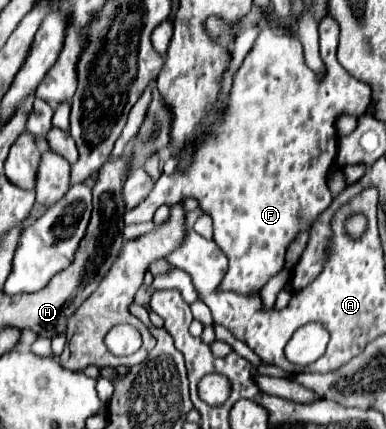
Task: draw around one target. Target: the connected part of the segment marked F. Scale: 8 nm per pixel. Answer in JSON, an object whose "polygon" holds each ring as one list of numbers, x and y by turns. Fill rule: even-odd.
{"polygon":[[326,16,324,20,319,23,319,44,320,54,326,52,326,74,324,76,318,76,314,70,310,70,306,66,306,60,304,60,304,52,302,52,302,44,298,38,294,36,282,36,282,34,276,34,272,28,264,26,252,46,252,50,248,52,248,56,244,58,240,70,234,74,234,84,232,84,232,90,228,94,228,104,222,112,222,120,220,124,210,132,206,134,206,138,202,138,202,142,194,148,192,156,190,156,190,164,186,166,186,170,176,170,174,174,166,176,162,174,156,182,156,186,152,188,152,192,144,198,144,202,138,204,138,208,132,208,128,212,124,213,124,223,134,224,152,221,153,215,162,206,162,204,178,204,182,198,196,198,198,204,200,204,200,210,204,214,208,214,214,222,214,242,216,246,224,252,224,256,228,258,228,272,224,274,220,286,218,286,218,292,236,292,236,294,242,294,242,296,256,296,260,294,262,286,266,286,266,282,276,276,282,268,284,268,284,254,286,254,286,248,288,244,300,234,300,232,308,232,312,222,330,206,332,198,330,198,330,190,326,186,326,180,328,180,328,172,336,160,336,154,338,154,338,132,336,132,336,122,342,114,350,114,350,116,362,116,366,112,366,106,370,104,370,86,366,82,358,82,356,78,350,78,350,74,338,64,336,60,336,46,338,46,338,34,340,34,340,28,338,28,338,22,332,18,332,16]]}

